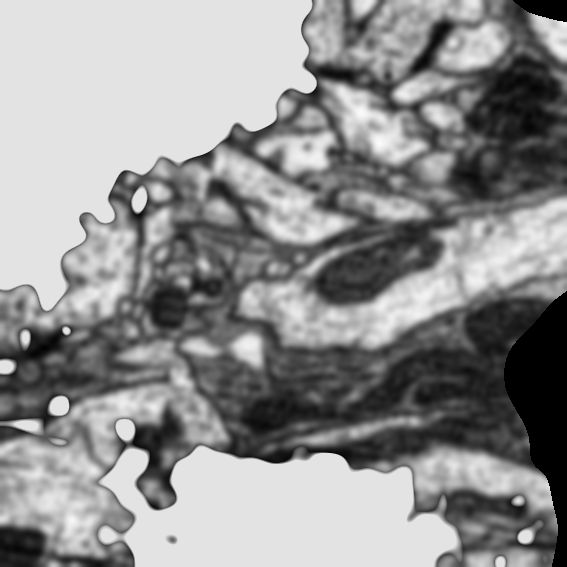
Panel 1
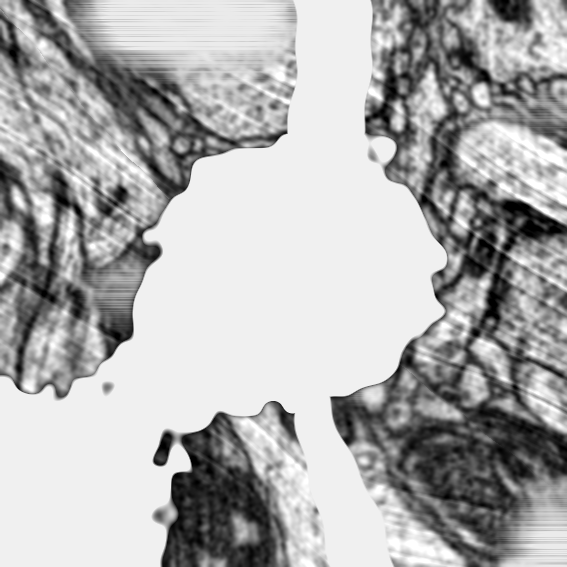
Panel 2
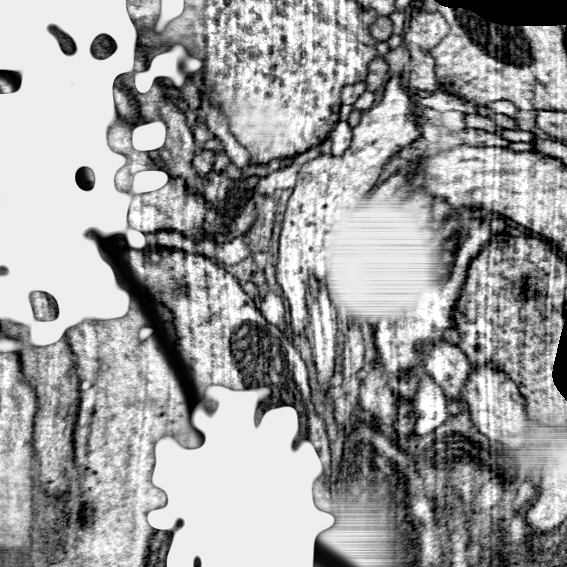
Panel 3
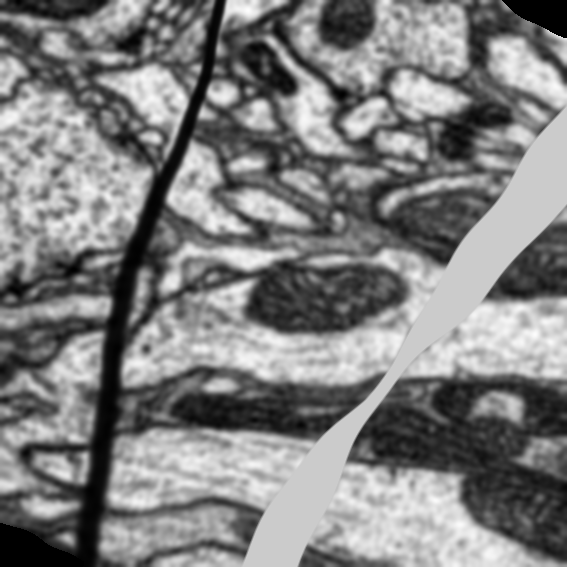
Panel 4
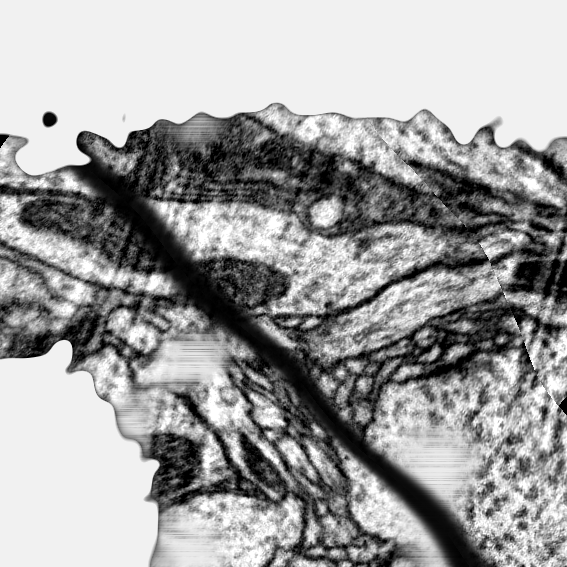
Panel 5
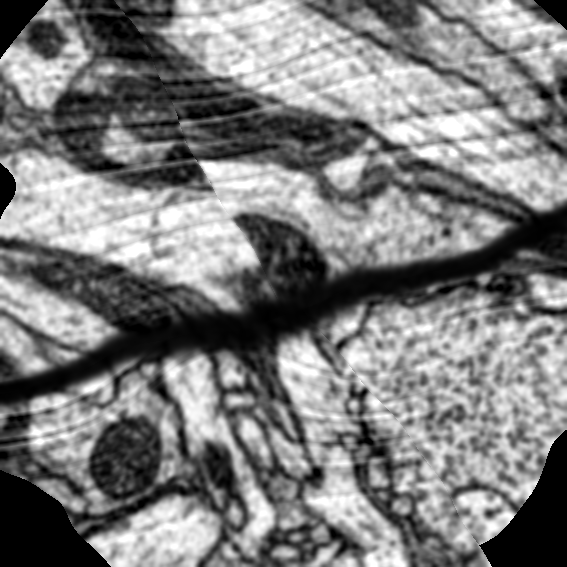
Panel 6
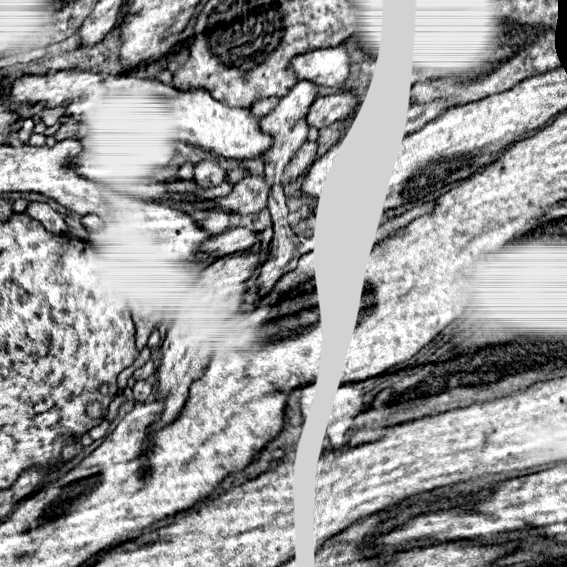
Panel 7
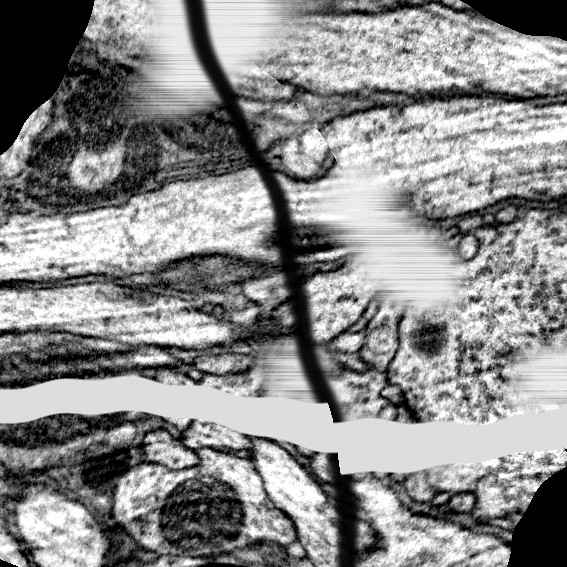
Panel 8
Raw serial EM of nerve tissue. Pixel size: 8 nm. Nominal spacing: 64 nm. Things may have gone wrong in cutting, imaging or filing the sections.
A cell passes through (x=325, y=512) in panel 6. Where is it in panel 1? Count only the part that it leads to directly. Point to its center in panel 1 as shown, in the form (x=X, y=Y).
(x=290, y=214)

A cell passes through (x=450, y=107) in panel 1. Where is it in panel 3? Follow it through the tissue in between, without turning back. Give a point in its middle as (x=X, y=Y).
(x=433, y=408)

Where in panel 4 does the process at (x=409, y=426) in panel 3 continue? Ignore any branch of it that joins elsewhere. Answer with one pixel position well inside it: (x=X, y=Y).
(x=403, y=166)

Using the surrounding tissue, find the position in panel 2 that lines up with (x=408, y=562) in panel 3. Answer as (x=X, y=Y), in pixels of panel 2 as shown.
(x=505, y=531)

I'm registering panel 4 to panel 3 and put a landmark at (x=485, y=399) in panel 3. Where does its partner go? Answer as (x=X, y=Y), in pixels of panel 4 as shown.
(x=430, y=100)

